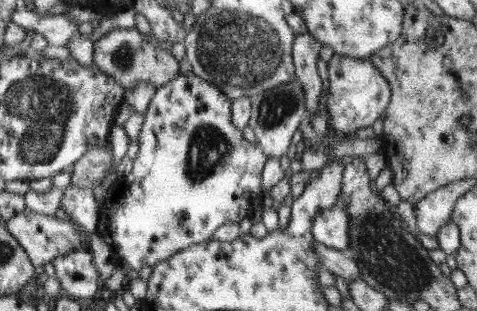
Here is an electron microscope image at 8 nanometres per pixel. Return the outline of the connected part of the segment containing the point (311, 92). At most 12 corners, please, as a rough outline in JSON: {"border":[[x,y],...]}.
{"border":[[310,33],[295,34],[295,75],[307,112],[318,112],[322,79],[316,68],[322,44]]}

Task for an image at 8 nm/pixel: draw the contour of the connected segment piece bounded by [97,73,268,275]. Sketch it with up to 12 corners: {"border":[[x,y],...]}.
{"border":[[179,74],[146,109],[102,240],[132,275],[262,199],[231,100]]}

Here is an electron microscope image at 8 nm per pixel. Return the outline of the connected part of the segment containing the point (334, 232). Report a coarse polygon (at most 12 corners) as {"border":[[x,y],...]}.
{"border":[[336,204],[321,210],[312,234],[327,247],[348,252],[349,214]]}

